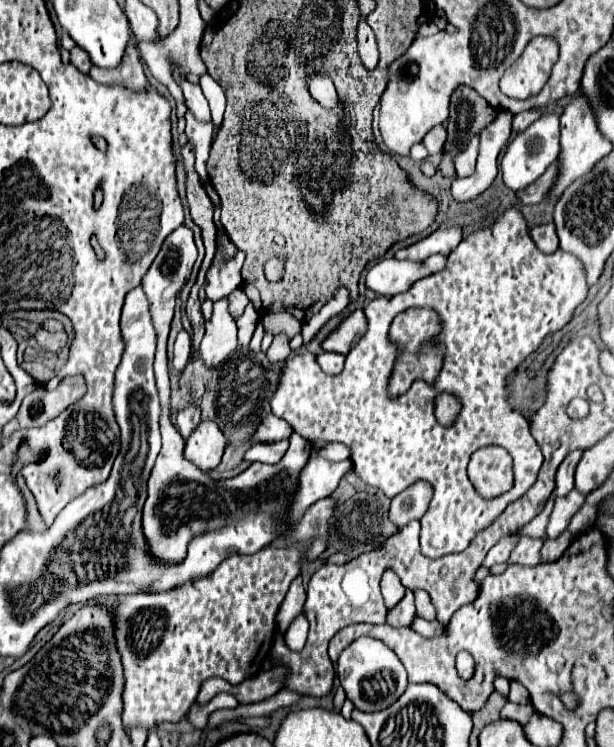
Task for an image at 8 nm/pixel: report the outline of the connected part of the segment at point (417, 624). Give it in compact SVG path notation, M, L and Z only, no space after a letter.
M416 615L412 624L413 629L423 637L431 638L440 635L443 632L444 626L439 621L427 621Z

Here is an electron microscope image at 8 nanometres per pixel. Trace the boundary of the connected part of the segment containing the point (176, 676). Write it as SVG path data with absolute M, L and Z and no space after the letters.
M267 545L263 547L259 553L253 555L231 555L227 557L211 575L201 577L201 579L193 579L181 587L175 587L171 591L163 591L163 593L137 593L137 595L121 595L121 597L95 597L91 599L91 603L97 603L105 609L113 609L113 635L117 641L117 651L121 655L123 661L123 673L125 673L125 689L123 689L123 713L121 713L121 721L125 725L125 729L131 727L143 727L147 731L157 729L157 725L161 721L179 721L187 715L191 703L197 699L197 693L203 685L203 681L211 679L211 677L221 677L233 685L241 683L245 677L255 675L257 671L261 671L263 667L263 659L267 659L269 655L269 645L273 641L273 631L275 631L275 615L277 609L281 605L281 601L285 599L285 593L291 585L291 581L301 573L301 563L299 563L299 551L295 547L273 547Z

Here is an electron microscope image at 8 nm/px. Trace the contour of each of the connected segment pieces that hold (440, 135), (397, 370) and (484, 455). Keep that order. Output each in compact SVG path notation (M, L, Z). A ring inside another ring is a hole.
M441 125L433 127L423 138L422 144L429 155L442 152L444 143L447 140L447 131Z
M411 307L399 313L393 320L389 330L389 340L397 349L401 348L400 355L395 359L391 377L389 377L388 391L391 397L399 397L405 391L409 391L411 383L415 379L423 379L429 385L435 383L441 365L443 365L443 355L432 343L434 336L441 331L441 320L437 313L428 308ZM415 377L415 379L413 379Z
M491 445L475 451L471 455L467 473L483 497L501 495L513 485L511 455L503 447Z

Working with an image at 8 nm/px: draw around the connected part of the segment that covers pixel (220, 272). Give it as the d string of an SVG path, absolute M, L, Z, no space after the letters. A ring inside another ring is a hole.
M237 249L235 255L229 259L225 259L223 251L219 251L219 255L215 257L215 261L207 273L205 297L209 301L219 301L221 297L231 295L239 287L243 261L245 261L245 253L241 249Z

